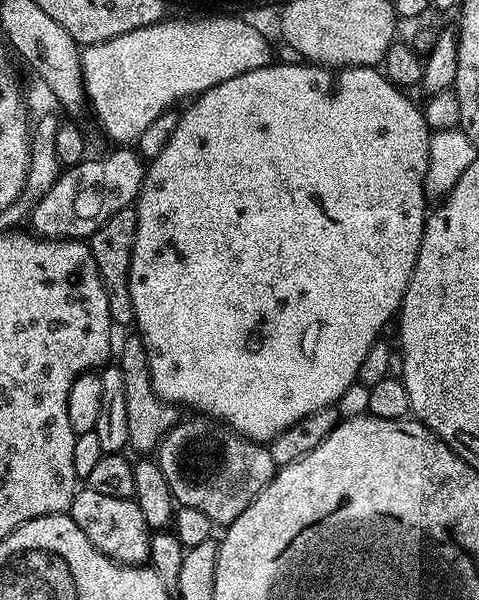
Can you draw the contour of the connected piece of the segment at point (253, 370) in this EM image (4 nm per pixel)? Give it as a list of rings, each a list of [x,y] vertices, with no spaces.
[[[273,61],[267,67],[259,67],[250,73],[242,73],[238,77],[230,77],[230,81],[222,81],[222,85],[214,85],[206,89],[201,95],[195,96],[194,101],[189,102],[188,108],[183,108],[178,129],[166,141],[166,149],[158,153],[147,164],[142,181],[140,195],[135,201],[136,216],[138,217],[138,233],[134,237],[134,249],[132,250],[132,260],[130,261],[130,301],[134,301],[134,324],[140,339],[146,349],[146,357],[150,361],[150,375],[152,384],[162,397],[173,405],[181,408],[193,407],[193,412],[207,415],[237,431],[239,435],[244,435],[256,443],[267,444],[278,433],[290,429],[302,417],[314,413],[323,407],[335,405],[338,397],[350,389],[352,383],[360,378],[362,361],[366,358],[366,353],[370,353],[370,345],[374,345],[381,338],[384,326],[388,322],[397,318],[401,303],[404,302],[404,294],[410,285],[410,277],[414,273],[414,265],[418,261],[418,249],[422,245],[424,236],[424,221],[430,214],[429,200],[424,197],[424,178],[426,169],[430,161],[430,128],[424,120],[424,113],[421,104],[415,103],[412,99],[407,99],[405,92],[400,87],[391,82],[383,70],[376,67],[341,67],[339,69],[329,69],[319,65],[313,65],[308,61],[295,61],[296,63],[279,63]]]

